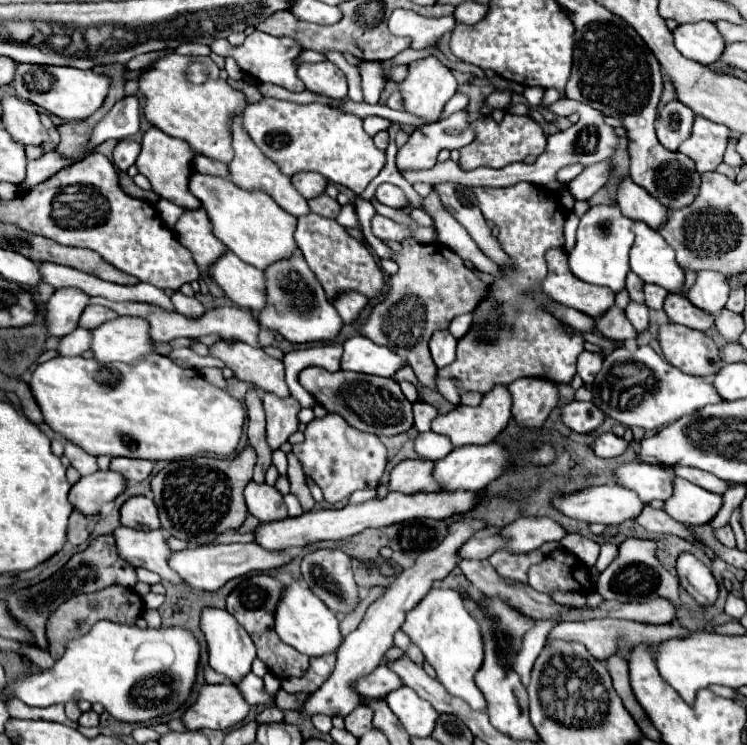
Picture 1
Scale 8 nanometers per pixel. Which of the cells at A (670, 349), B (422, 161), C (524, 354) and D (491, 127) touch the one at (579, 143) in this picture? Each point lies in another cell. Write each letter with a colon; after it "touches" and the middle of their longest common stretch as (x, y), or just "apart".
A: apart
B: touches (418, 169)
C: touches (515, 184)
D: touches (489, 167)

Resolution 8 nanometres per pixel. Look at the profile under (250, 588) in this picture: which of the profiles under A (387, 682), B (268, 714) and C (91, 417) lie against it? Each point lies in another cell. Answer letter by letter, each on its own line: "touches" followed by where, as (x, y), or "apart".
A: apart
B: apart
C: apart

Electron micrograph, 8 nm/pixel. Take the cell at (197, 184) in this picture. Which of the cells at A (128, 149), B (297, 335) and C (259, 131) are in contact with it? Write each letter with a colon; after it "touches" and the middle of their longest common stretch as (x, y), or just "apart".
A: apart
B: touches (280, 260)
C: apart

